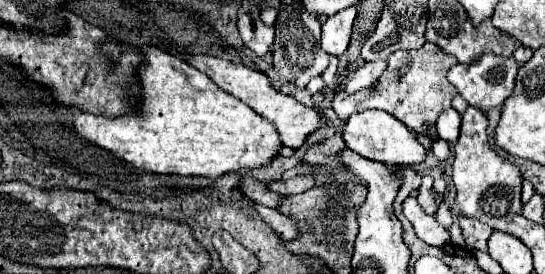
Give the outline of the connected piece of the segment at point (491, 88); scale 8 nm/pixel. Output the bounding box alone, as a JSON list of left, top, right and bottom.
[448,53,518,111]

